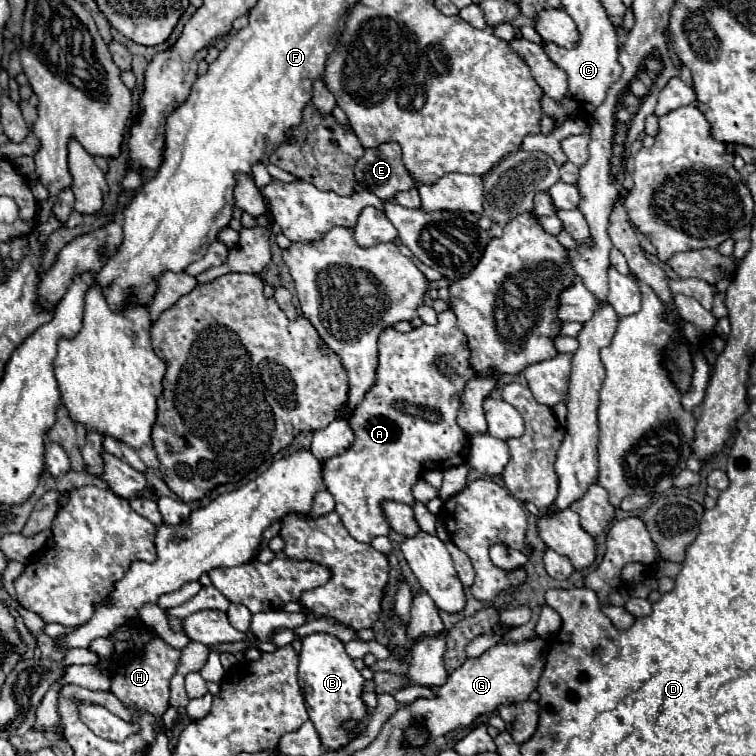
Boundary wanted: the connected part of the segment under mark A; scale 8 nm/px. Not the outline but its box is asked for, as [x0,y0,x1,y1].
[322,309,476,543]

